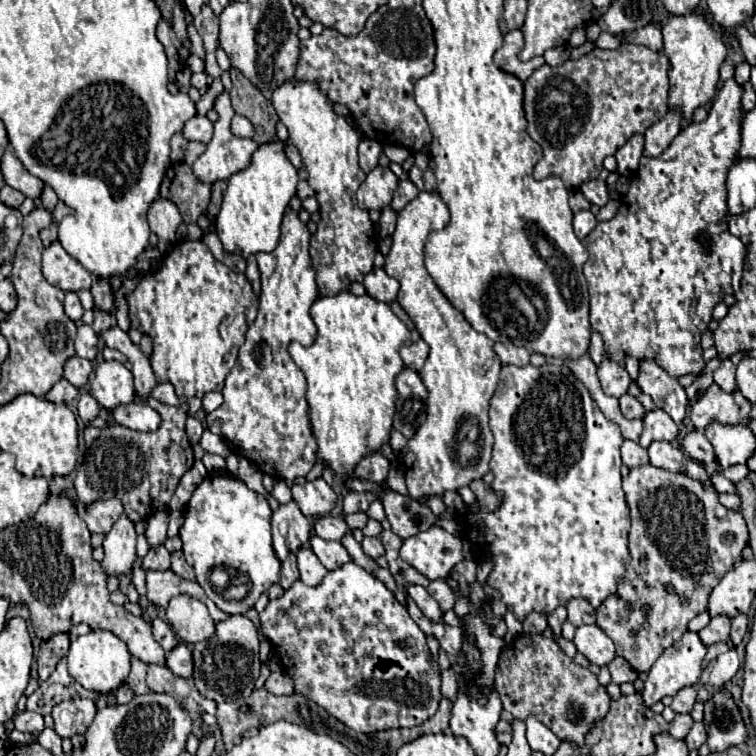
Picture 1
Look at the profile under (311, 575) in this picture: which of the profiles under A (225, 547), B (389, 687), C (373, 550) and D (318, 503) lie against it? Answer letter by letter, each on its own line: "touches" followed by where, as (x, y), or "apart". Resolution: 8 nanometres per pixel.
A: apart
B: touches (314, 585)
C: apart
D: apart

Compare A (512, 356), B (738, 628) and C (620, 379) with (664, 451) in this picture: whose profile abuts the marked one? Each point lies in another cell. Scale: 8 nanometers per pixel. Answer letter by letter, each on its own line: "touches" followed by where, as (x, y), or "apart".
A: apart
B: apart
C: apart

